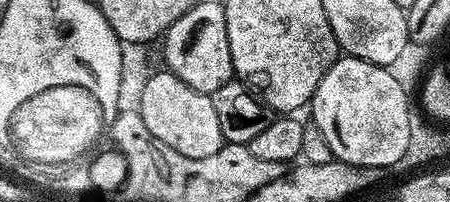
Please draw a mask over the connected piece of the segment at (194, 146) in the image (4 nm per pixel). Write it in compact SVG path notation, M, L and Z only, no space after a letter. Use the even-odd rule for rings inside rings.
M159 70L147 77L143 93L140 94L138 112L143 116L144 125L163 146L170 146L188 158L207 158L223 146L220 121L216 118L216 110L212 107L209 95L192 90L192 86L180 82L180 78L171 72Z

